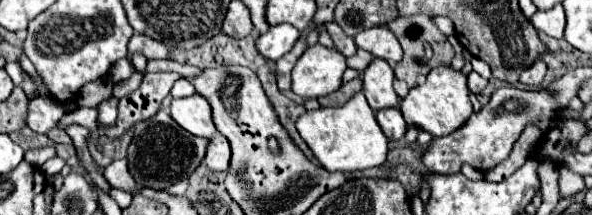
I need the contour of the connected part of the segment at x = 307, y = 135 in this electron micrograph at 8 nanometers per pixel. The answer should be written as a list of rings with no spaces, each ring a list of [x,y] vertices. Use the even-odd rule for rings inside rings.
[[[363,93],[353,95],[343,107],[321,107],[317,111],[307,111],[295,121],[295,127],[301,139],[309,145],[317,161],[327,171],[353,173],[353,171],[379,167],[385,163],[389,151],[387,149],[389,139],[383,135],[381,127],[377,125],[375,113],[369,107]]]

